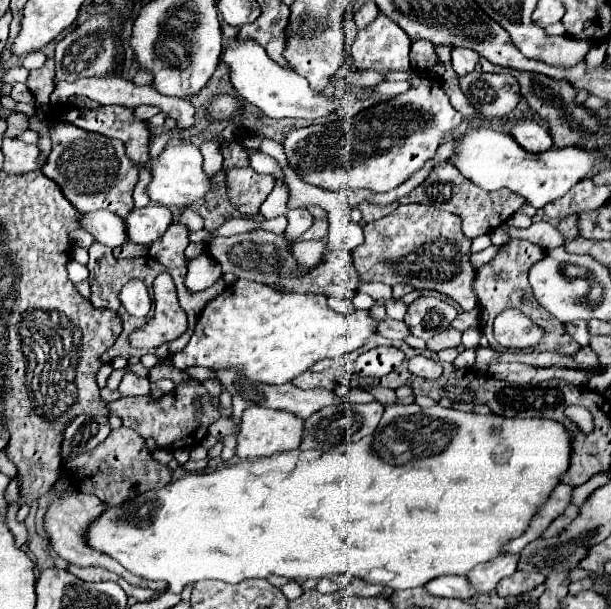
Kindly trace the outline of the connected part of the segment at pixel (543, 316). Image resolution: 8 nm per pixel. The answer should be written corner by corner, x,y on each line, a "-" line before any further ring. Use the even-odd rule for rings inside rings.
509,240
505,246
501,246
501,250
497,252
497,256
487,262
485,266
481,266
477,270
475,282
473,282
473,292
479,298
479,312
481,312
481,332
487,336
489,346
493,350
499,350
499,342
493,338
493,320
497,314
501,314
507,308
517,308
521,310
533,324
537,324
545,336
541,338
541,342
537,344
537,350
549,350
549,352
559,352
559,354
575,354
581,346
567,334
565,324
561,324
557,318
553,318
547,310
543,310
541,304
537,304
533,290
529,286
527,280
527,270
529,266
533,266
535,262
539,262
545,256
545,250
537,244
531,244
527,240

